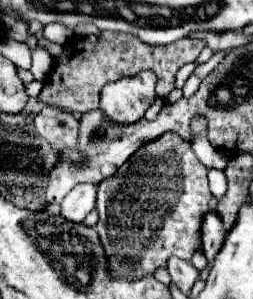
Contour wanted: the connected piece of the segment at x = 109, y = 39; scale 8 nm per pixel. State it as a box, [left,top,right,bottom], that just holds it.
[38,31,204,113]

